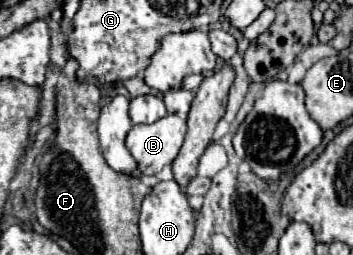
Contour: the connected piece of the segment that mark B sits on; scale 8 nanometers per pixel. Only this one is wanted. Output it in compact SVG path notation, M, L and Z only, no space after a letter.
M175 113L149 125L133 125L127 133L127 149L137 159L143 175L155 175L173 163L183 143L187 125Z

